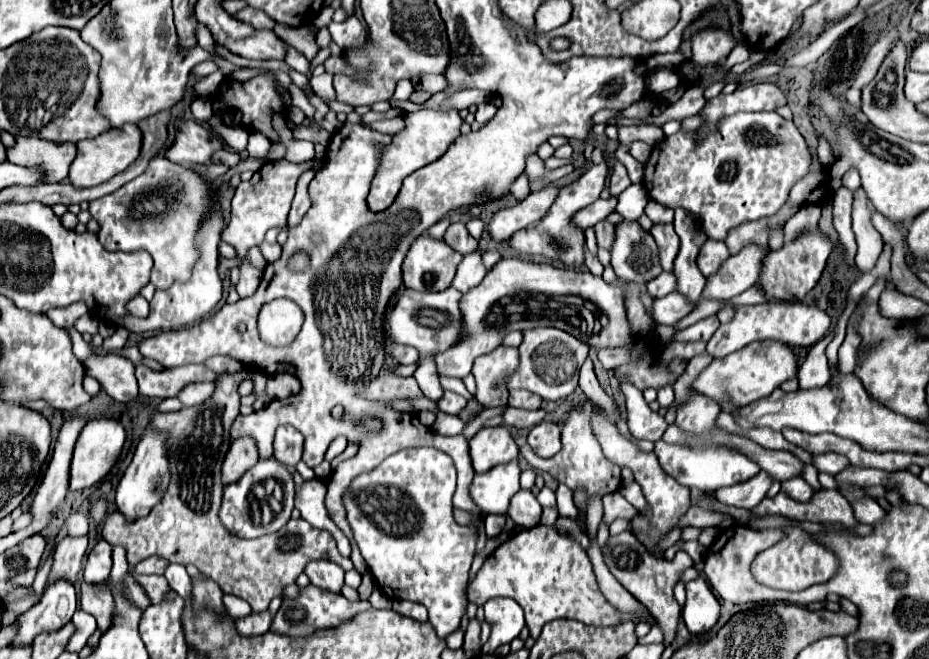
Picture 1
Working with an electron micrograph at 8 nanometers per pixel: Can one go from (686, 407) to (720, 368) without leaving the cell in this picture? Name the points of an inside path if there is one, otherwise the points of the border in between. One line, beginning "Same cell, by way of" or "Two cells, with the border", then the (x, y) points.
Two cells, with the border (713, 359), (713, 362), (695, 379), (692, 388), (696, 392), (714, 399), (716, 404), (725, 401)

